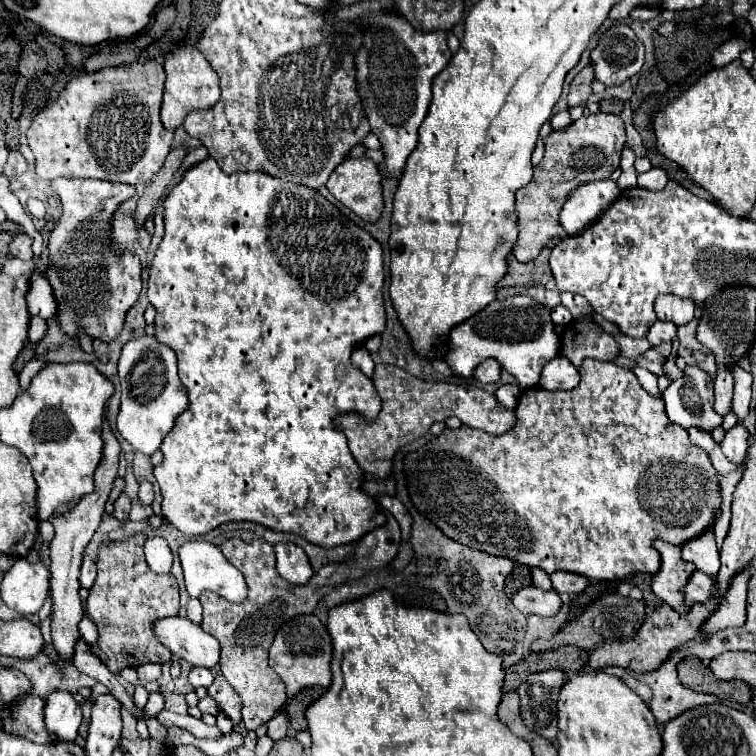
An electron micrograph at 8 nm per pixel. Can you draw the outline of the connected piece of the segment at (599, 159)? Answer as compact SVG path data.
M591 113L589 117L581 117L561 131L553 131L545 139L545 157L535 167L533 181L517 191L517 215L521 231L519 241L513 247L513 255L517 257L517 261L533 261L549 239L565 237L565 231L557 217L567 195L581 183L607 179L619 167L623 145L623 119L611 113Z

